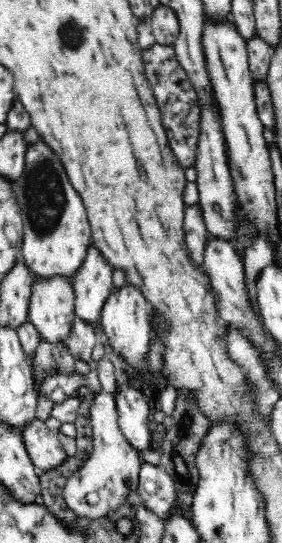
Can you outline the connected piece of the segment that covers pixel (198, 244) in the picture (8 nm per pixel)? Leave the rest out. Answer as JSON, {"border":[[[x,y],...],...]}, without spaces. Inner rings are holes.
{"border":[[[188,205],[185,210],[184,230],[186,233],[186,248],[189,249],[193,262],[203,265],[204,251],[208,246],[209,232],[205,225],[204,213],[197,205]]]}

